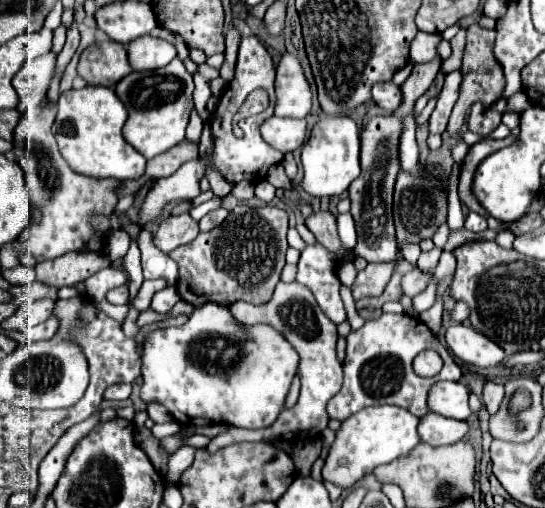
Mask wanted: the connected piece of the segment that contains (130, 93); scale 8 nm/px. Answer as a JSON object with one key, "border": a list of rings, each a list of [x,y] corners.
{"border":[[[179,58],[153,72],[127,74],[115,86],[115,94],[129,112],[127,124],[123,126],[123,136],[143,156],[159,156],[185,138],[189,112],[193,108],[193,76],[185,70]]]}

